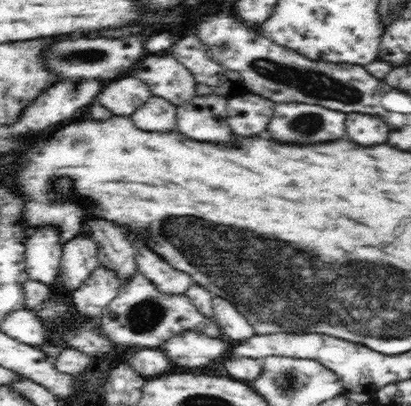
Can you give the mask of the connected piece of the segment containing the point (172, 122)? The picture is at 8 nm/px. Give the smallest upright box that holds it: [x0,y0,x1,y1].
[132,96,176,132]

